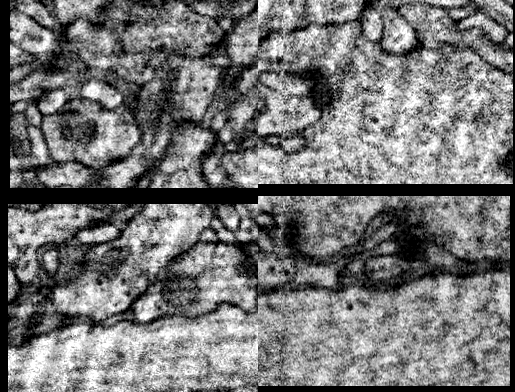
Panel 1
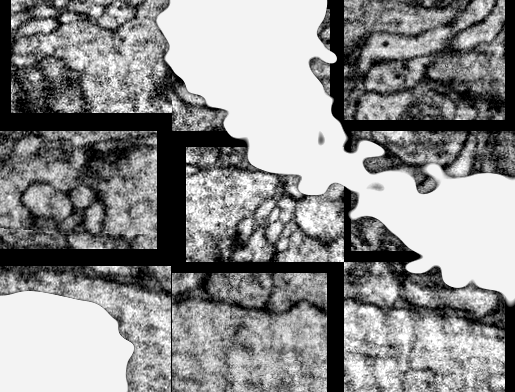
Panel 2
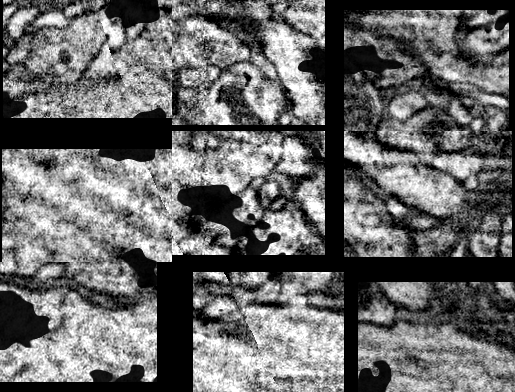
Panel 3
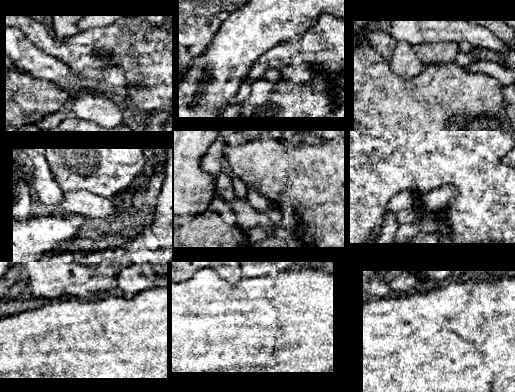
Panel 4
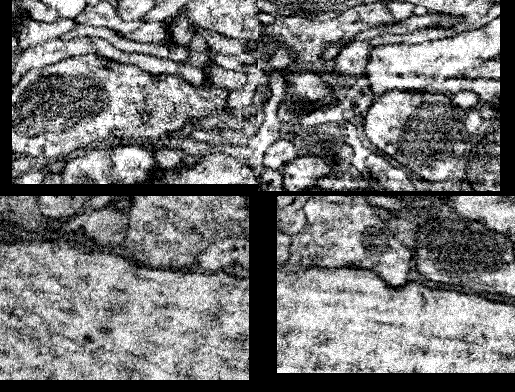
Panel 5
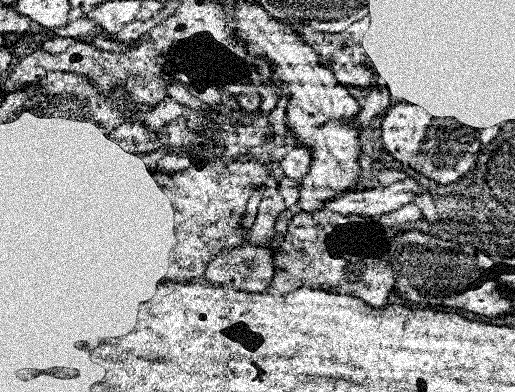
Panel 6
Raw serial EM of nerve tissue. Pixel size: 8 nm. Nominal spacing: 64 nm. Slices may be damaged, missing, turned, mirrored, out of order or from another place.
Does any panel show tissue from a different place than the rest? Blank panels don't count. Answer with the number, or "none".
none

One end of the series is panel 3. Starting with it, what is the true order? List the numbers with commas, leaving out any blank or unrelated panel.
3, 1, 4, 2, 6, 5

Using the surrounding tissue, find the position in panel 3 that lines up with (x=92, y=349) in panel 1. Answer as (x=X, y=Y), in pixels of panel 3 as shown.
(x=437, y=349)

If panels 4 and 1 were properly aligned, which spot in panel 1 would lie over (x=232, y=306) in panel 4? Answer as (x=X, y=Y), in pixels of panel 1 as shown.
(x=250, y=335)

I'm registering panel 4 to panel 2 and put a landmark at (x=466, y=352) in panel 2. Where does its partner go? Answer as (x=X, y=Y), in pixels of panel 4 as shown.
(x=50, y=336)

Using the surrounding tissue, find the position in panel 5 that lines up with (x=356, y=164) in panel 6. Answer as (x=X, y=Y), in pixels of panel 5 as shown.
(x=341, y=159)

